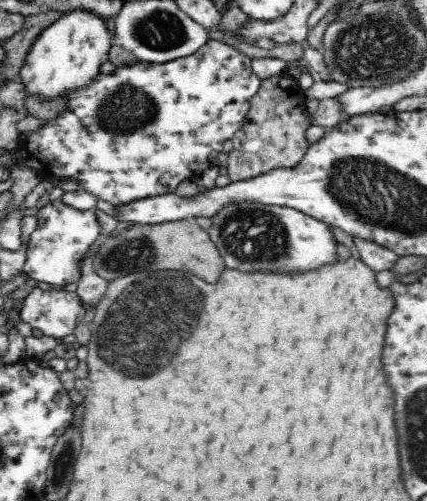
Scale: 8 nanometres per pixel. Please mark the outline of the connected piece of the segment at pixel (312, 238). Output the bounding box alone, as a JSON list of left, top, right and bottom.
[208,202,339,275]

